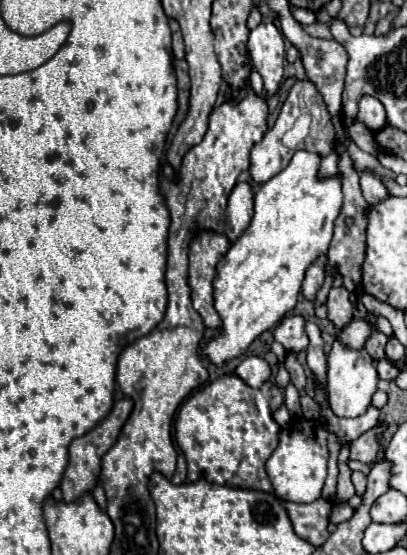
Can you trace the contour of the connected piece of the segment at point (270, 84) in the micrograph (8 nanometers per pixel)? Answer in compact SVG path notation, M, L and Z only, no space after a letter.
M258 24L248 38L248 52L254 68L264 80L264 90L276 94L284 78L284 58L286 46L282 32L274 24Z

